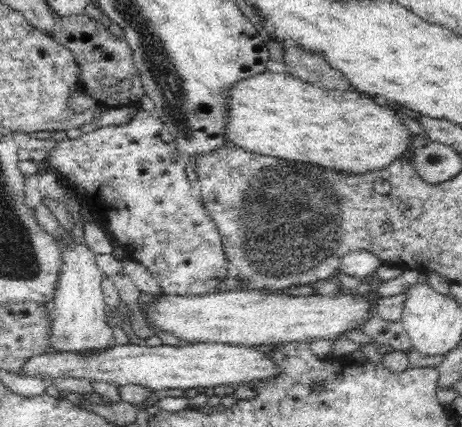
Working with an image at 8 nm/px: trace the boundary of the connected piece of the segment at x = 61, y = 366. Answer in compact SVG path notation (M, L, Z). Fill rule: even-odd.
M127 343L127 344L117 344L115 346L108 347L107 349L102 349L101 351L94 351L93 353L90 353L88 351L87 353L76 353L76 352L68 352L68 351L54 351L50 354L37 354L35 357L26 359L26 362L23 364L23 374L25 374L27 377L36 377L39 379L44 379L46 376L49 376L49 378L62 378L62 376L71 376L72 378L83 378L84 380L89 380L90 382L107 382L110 384L115 384L116 386L126 386L126 384L137 384L138 386L145 386L146 388L149 388L150 390L170 390L170 388L180 388L180 390L187 390L189 388L200 388L200 386L204 386L209 390L209 392L212 391L214 387L219 386L234 386L234 385L244 385L244 386L250 386L252 383L257 382L264 382L268 379L273 379L278 373L279 370L277 370L277 364L269 357L266 353L262 353L255 349L256 346L232 346L230 344L212 344L212 343L189 343L188 345L182 345L182 346L168 346L168 345L159 345L159 346L141 346L136 345L133 343Z

